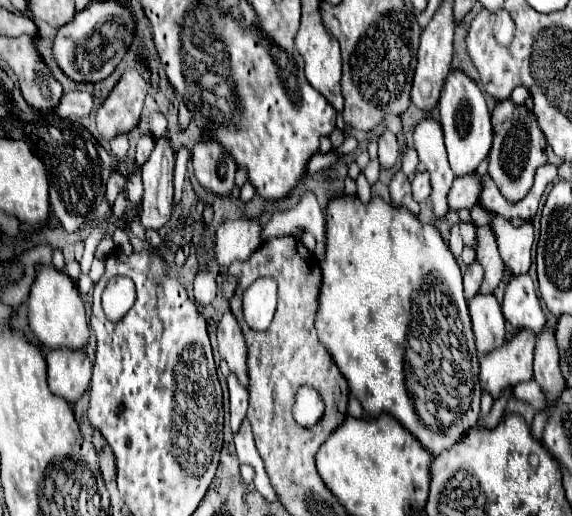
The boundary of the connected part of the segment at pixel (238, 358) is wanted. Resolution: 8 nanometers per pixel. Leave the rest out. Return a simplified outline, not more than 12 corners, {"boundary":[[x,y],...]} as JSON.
{"boundary":[[231,312],[217,324],[219,354],[247,388],[247,346]]}

